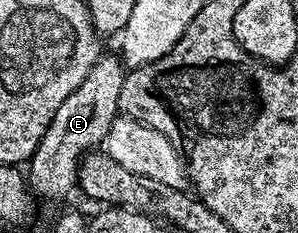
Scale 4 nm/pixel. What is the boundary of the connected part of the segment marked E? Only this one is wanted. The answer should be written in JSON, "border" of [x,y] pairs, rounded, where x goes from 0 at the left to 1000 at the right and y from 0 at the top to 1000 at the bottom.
{"border":[[[346,240],[329,253],[309,309],[282,343],[282,361],[268,361],[268,378],[255,378],[255,395],[242,395],[242,412],[228,412],[228,429],[215,429],[215,446],[201,446],[201,464],[188,472],[188,498],[174,498],[121,652],[94,700],[94,794],[131,854],[141,845],[154,867],[195,867],[218,833],[252,828],[262,794],[262,708],[302,648],[332,639],[352,614],[362,549],[376,549],[376,532],[403,502],[396,464],[403,378],[416,378],[426,313],[426,288],[406,245]]]}

